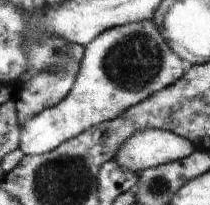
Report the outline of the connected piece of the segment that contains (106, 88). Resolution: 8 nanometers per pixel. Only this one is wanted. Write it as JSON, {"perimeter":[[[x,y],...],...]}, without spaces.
{"perimeter":[[[152,20],[106,30],[86,46],[86,55],[72,93],[60,105],[22,124],[20,149],[33,156],[51,153],[94,126],[119,118],[152,94],[175,85],[191,67],[190,62],[172,50]]]}

